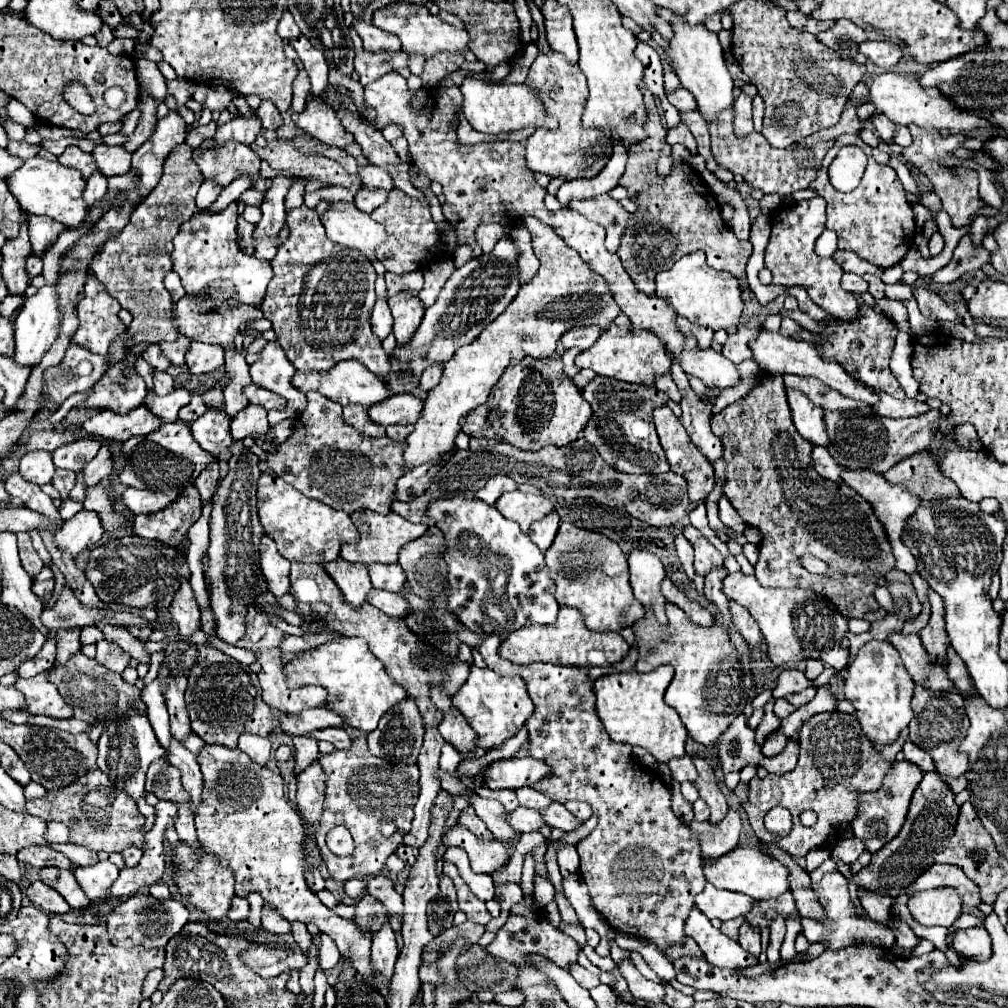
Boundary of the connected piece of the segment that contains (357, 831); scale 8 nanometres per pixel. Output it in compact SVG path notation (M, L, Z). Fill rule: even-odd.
M356 737L348 751L334 751L330 755L320 755L320 765L326 773L326 801L322 823L316 829L316 843L320 847L322 861L328 867L332 879L348 881L352 877L378 875L386 859L398 849L402 837L410 831L414 819L414 805L420 793L418 787L418 765L396 767L386 759L374 757L368 751L366 737ZM344 825L354 839L354 853L348 857L338 857L326 847L326 835L332 827Z

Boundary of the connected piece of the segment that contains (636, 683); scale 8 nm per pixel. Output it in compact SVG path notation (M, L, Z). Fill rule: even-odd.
M660 665L658 669L648 673L638 673L636 669L632 669L608 673L594 681L596 713L602 719L604 729L612 737L612 741L640 745L648 753L652 753L658 763L668 763L674 757L686 755L684 745L688 739L688 731L682 725L678 713L664 703L664 693L672 677L674 677L672 667Z

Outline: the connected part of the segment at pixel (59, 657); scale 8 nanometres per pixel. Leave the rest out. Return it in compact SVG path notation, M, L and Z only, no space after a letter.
M70 627L70 629L60 629L56 633L56 663L66 663L70 655L78 653L80 651L80 643L78 643L78 637L80 637L80 629L76 627Z

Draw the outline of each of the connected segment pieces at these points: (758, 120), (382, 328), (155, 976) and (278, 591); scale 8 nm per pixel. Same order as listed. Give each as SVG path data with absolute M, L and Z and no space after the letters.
M757 94L752 101L753 123L755 131L762 131L764 111L764 102L761 96Z
M378 297L378 299L376 299L376 305L374 305L374 309L372 309L370 323L372 323L372 331L374 331L380 339L384 339L384 337L392 331L392 313L390 313L390 307L388 307L386 297Z
M154 969L154 971L150 971L150 973L146 975L146 979L144 979L144 989L142 989L142 995L144 995L146 999L158 989L158 983L162 981L163 977L163 969Z
M268 535L260 537L260 569L276 597L290 591L290 561L278 553L276 543Z

